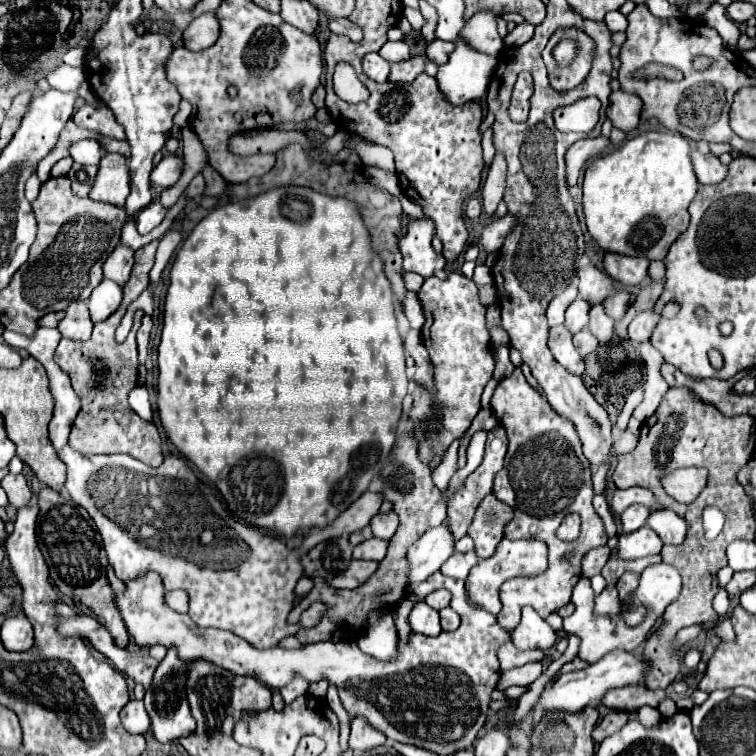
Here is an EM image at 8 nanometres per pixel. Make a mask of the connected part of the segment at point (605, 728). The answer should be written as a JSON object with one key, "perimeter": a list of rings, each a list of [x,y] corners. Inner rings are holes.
{"perimeter":[[[611,711],[611,713],[607,713],[607,715],[597,723],[597,727],[595,727],[595,731],[593,731],[595,743],[601,743],[605,737],[617,733],[631,717],[633,717],[633,713],[627,713],[627,711]]]}

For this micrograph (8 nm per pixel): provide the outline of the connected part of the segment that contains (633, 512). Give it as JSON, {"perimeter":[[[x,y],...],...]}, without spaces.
{"perimeter":[[[631,505],[623,515],[621,515],[621,529],[623,533],[631,533],[639,527],[645,525],[645,519],[649,517],[649,509],[643,505]]]}

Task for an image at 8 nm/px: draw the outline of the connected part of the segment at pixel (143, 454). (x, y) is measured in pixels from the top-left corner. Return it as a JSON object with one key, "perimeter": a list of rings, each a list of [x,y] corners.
{"perimeter":[[[155,239],[149,245],[135,251],[135,267],[131,271],[129,281],[123,287],[125,297],[123,297],[121,307],[109,319],[95,323],[93,335],[87,341],[61,339],[61,343],[55,351],[57,365],[71,377],[71,385],[81,399],[81,411],[73,423],[73,429],[69,435],[69,445],[81,453],[129,453],[135,459],[139,459],[151,467],[159,467],[163,463],[159,433],[157,433],[155,425],[139,421],[127,403],[127,395],[137,385],[137,375],[139,375],[135,333],[141,327],[141,317],[144,316],[144,313],[141,313],[141,310],[135,311],[135,323],[133,323],[133,329],[125,343],[115,341],[115,329],[121,323],[127,307],[149,285],[149,271],[155,263],[157,245],[159,245],[159,241]]]}

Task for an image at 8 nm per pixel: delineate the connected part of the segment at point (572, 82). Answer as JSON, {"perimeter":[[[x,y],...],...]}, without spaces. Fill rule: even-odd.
{"perimeter":[[[563,27],[563,29],[557,29],[557,33],[553,33],[551,41],[549,41],[549,47],[543,51],[543,61],[545,61],[545,67],[547,67],[547,75],[549,75],[549,83],[555,91],[571,91],[575,87],[579,87],[589,71],[591,71],[591,65],[593,65],[593,55],[595,55],[595,41],[585,33],[585,31],[579,31],[577,27]],[[559,39],[575,39],[579,43],[579,57],[575,59],[575,63],[567,69],[559,69],[555,65],[555,59],[551,55],[553,47],[557,45]]]}

